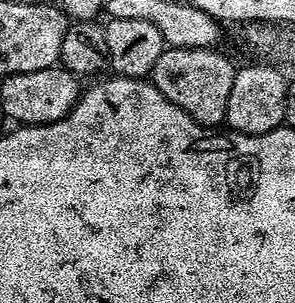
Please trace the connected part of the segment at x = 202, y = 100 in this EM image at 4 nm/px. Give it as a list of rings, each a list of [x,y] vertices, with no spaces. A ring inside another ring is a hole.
[[[166,47],[160,57],[156,57],[156,65],[152,72],[152,82],[160,93],[172,105],[184,109],[188,117],[192,117],[200,126],[211,129],[217,128],[226,122],[226,110],[228,109],[228,96],[232,94],[232,81],[234,80],[235,64],[230,64],[230,59],[226,55],[221,55],[218,49],[208,47]]]

